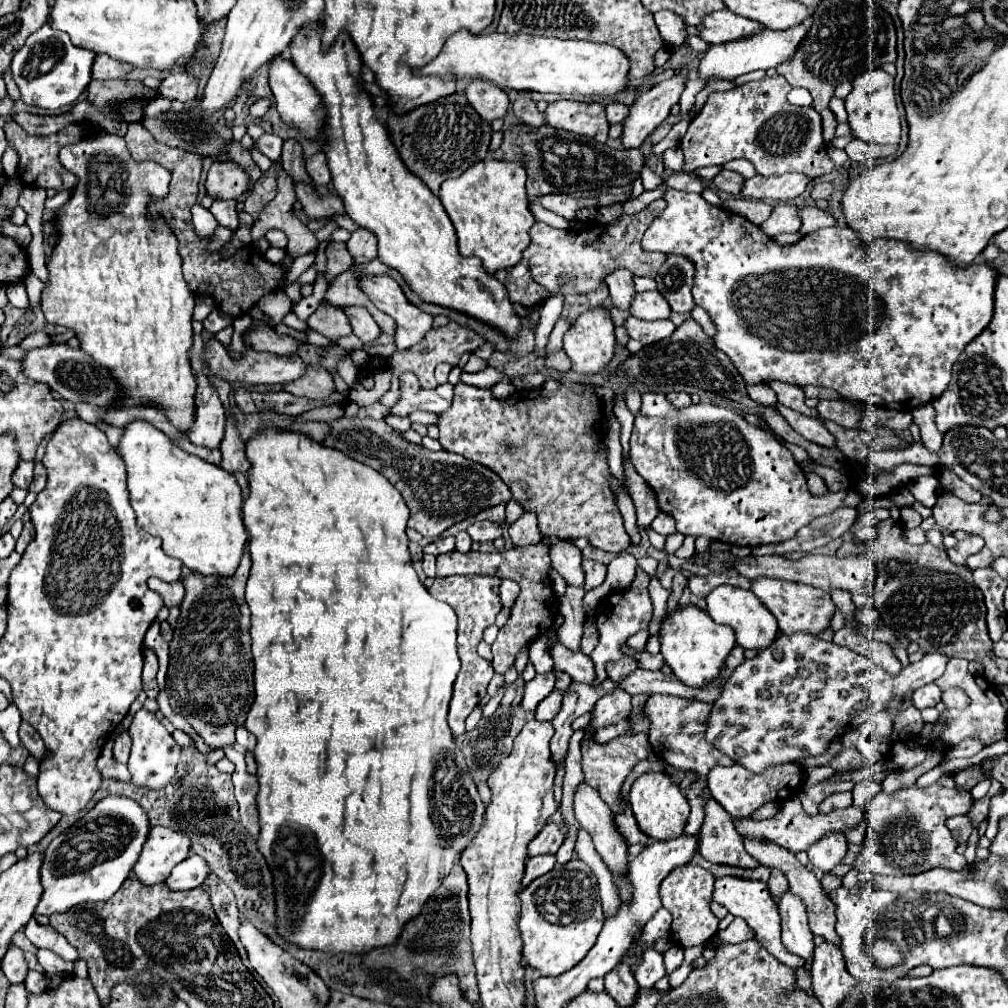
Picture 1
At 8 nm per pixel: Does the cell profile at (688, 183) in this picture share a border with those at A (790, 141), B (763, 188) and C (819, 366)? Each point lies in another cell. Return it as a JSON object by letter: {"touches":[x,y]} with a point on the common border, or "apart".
{"A":{"touches":[688,171]},"B":"apart","C":{"touches":[684,190]}}

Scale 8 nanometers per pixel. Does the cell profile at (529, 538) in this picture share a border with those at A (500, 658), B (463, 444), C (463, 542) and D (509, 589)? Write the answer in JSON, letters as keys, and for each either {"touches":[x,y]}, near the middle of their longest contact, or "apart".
{"A":{"touches":[527,544]},"B":{"touches":[537,520]},"C":"apart","D":"apart"}

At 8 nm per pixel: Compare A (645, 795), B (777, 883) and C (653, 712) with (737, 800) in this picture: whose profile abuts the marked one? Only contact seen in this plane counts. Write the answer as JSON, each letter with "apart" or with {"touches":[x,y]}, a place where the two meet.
{"A":"apart","B":"apart","C":{"touches":[708,773]}}

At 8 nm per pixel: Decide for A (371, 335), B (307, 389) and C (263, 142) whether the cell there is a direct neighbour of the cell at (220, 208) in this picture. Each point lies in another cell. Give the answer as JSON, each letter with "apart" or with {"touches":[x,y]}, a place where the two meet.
{"A":"apart","B":"apart","C":"apart"}

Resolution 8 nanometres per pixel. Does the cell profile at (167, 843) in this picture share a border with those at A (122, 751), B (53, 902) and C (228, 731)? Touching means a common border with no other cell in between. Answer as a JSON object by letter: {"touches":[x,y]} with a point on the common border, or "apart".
{"A":"apart","B":{"touches":[142,848]},"C":"apart"}

